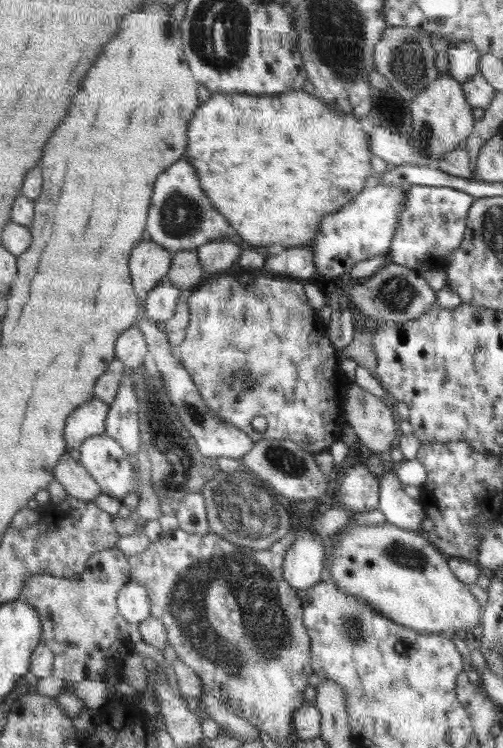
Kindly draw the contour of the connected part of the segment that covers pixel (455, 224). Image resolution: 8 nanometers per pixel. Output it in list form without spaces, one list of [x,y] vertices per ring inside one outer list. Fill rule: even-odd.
[[[412,185],[406,189],[405,210],[388,250],[388,261],[419,272],[439,269],[449,254],[460,247],[466,232],[468,211],[475,198],[449,186]]]

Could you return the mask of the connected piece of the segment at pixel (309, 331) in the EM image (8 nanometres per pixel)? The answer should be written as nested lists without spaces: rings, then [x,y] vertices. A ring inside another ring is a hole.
[[[221,275],[193,289],[188,306],[190,315],[185,339],[176,346],[176,351],[212,412],[223,421],[237,425],[254,442],[292,440],[313,455],[340,438],[343,427],[338,424],[340,406],[336,394],[330,394],[336,374],[336,350],[330,346],[327,326],[306,302],[301,280],[288,282],[288,278],[262,276],[244,288],[236,278]],[[258,416],[267,420],[264,432],[256,432],[252,427],[252,420]]]

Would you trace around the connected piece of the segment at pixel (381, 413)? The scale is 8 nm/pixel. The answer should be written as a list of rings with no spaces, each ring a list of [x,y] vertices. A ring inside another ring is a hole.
[[[352,384],[346,385],[344,391],[344,399],[346,405],[343,406],[346,416],[346,423],[354,429],[359,443],[366,446],[373,453],[384,455],[384,450],[388,450],[396,438],[396,422],[394,422],[394,414],[390,412],[390,408],[386,406],[388,402],[384,402],[384,398],[378,398],[366,390],[350,390]]]

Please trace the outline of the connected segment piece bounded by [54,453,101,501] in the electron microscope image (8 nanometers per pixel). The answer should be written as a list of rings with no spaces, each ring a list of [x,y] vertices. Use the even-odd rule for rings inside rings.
[[[69,453],[62,456],[60,462],[57,463],[54,478],[62,484],[68,495],[78,500],[93,501],[101,493],[101,485],[93,479],[85,465],[80,461],[76,461]]]

